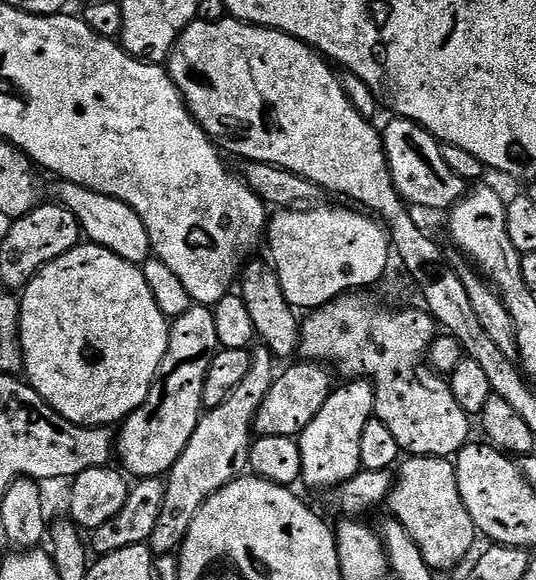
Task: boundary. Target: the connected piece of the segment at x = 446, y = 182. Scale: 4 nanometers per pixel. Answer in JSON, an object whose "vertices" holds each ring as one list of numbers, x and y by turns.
{"vertices":[[396,117,388,126,383,126,384,154,388,160,388,170,400,198,409,206,420,209,451,210,463,199,466,183,446,167,442,160,441,142,420,125,404,117]]}

